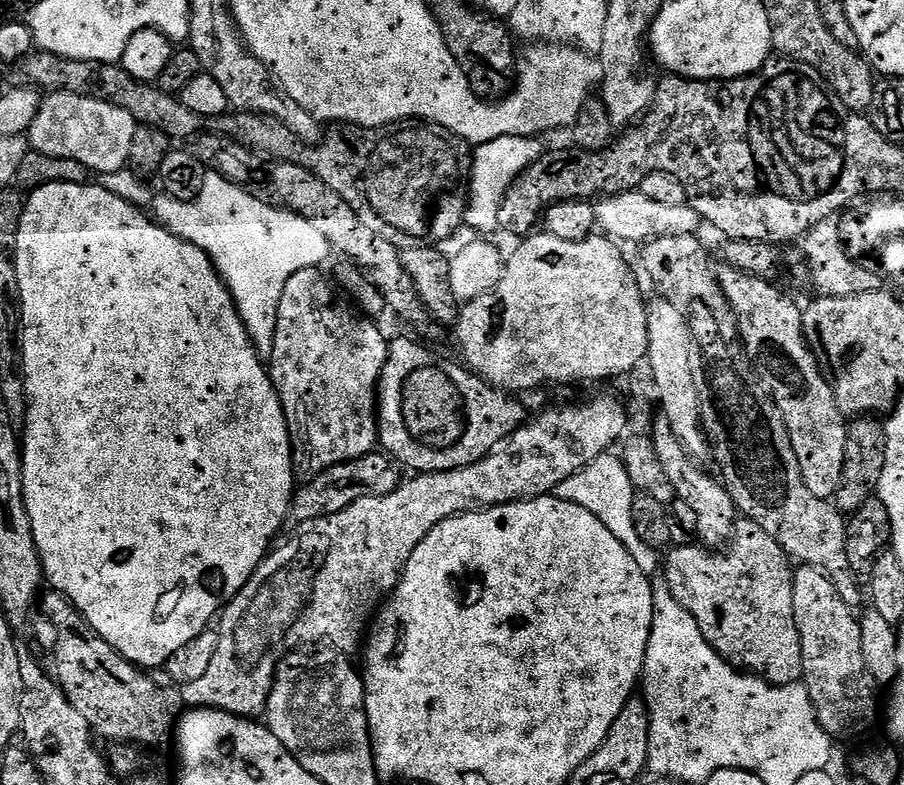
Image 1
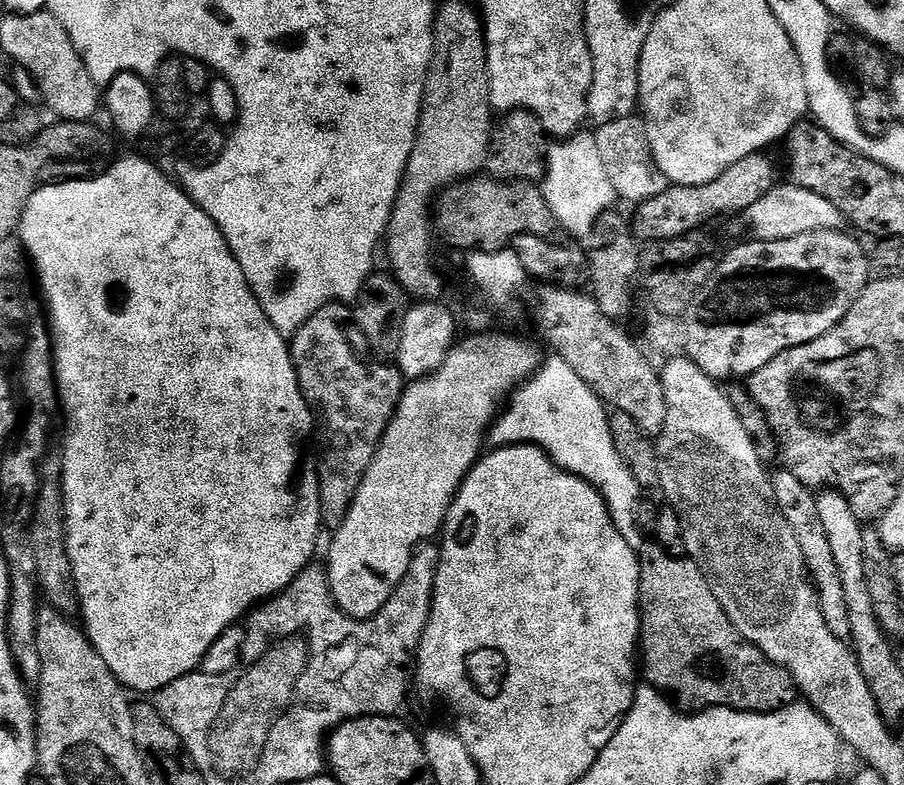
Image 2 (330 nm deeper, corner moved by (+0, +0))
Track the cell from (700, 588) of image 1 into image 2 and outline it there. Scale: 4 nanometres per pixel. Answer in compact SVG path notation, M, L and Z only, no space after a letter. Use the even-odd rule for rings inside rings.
M655 542L648 543L645 543L638 552L640 558L638 660L642 665L643 679L659 692L671 697L677 705L687 706L692 710L733 708L739 712L777 712L789 703L794 696L792 675L785 668L778 667L773 660L766 659L751 642L740 636L740 631L732 625L726 610L722 610L718 598L714 598L706 578L700 573L700 567L692 560L665 552Z

